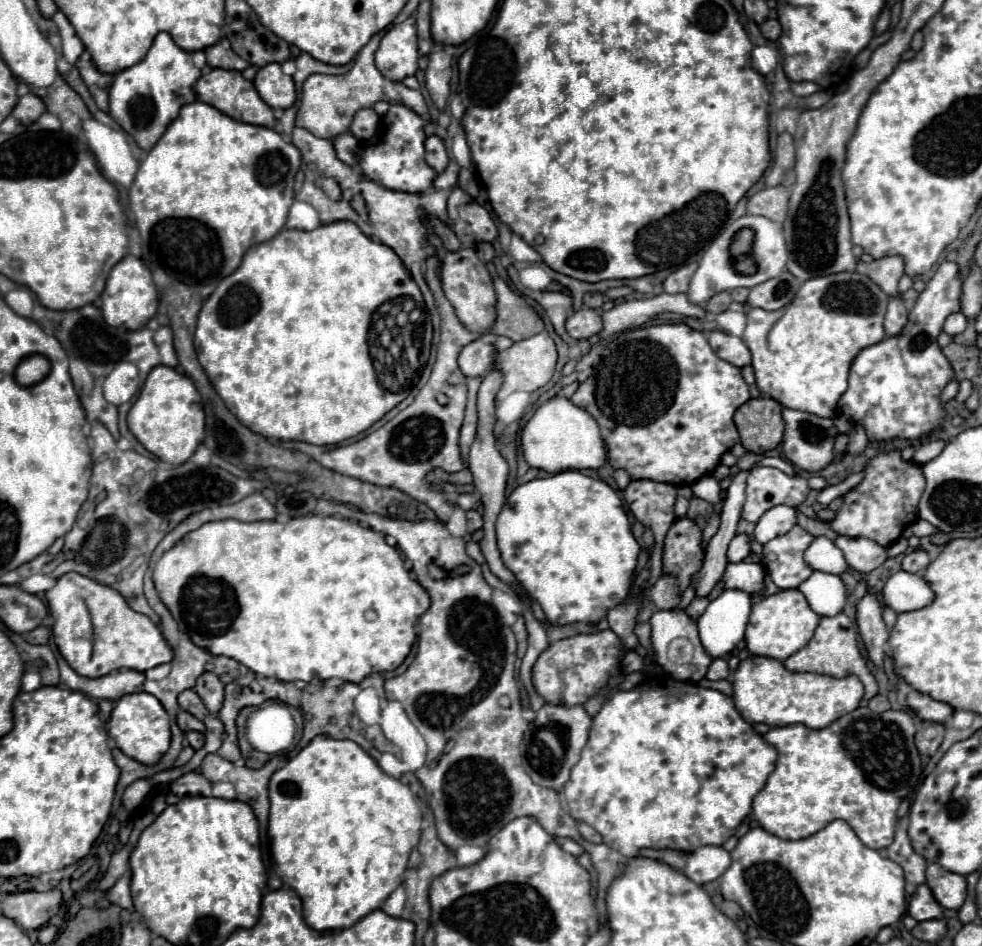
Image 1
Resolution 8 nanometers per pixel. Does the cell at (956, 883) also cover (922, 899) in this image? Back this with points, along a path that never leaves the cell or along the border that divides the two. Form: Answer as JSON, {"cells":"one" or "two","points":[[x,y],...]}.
{"cells":"two","points":[[925,884],[930,887],[936,901],[940,903],[945,911]]}

